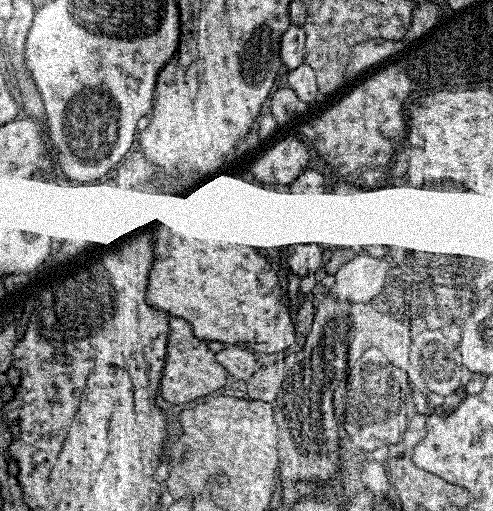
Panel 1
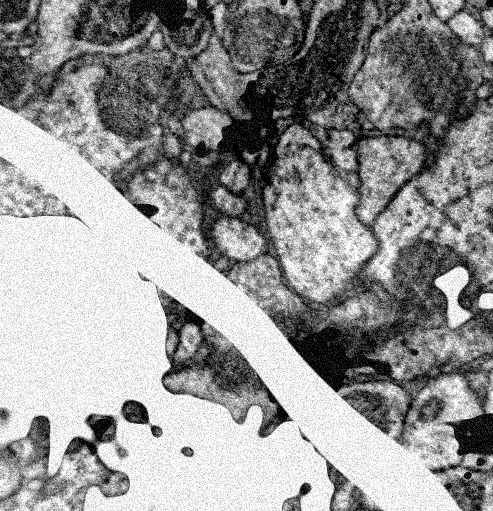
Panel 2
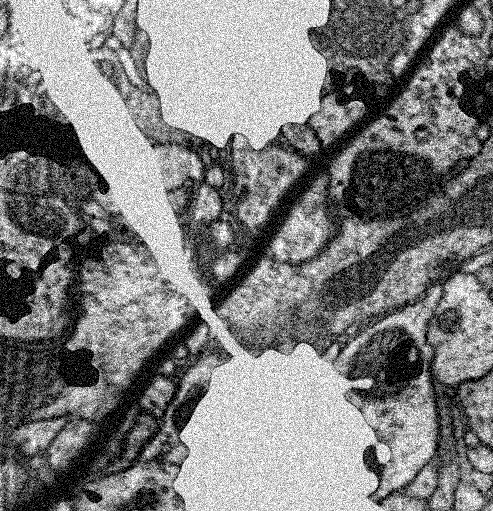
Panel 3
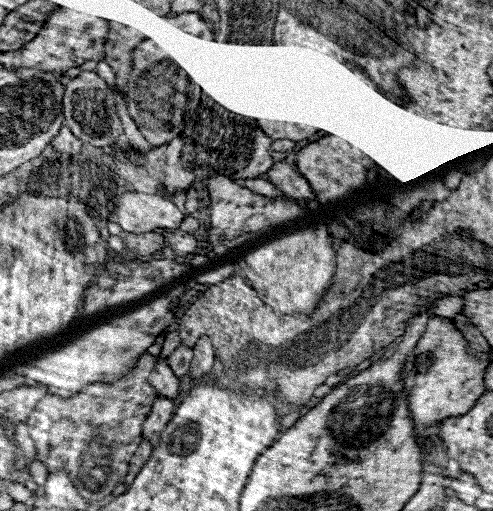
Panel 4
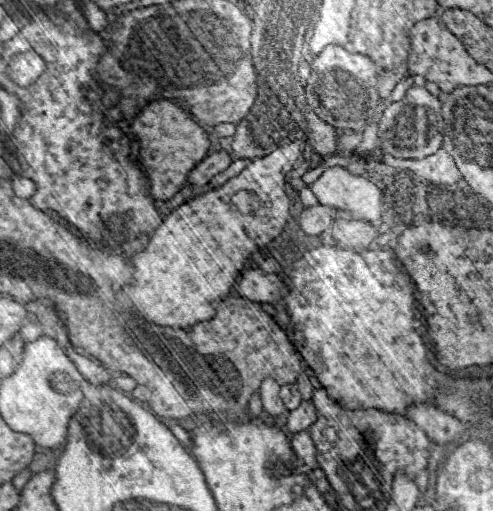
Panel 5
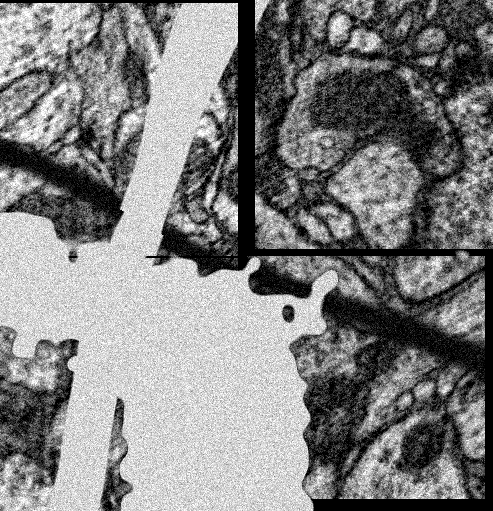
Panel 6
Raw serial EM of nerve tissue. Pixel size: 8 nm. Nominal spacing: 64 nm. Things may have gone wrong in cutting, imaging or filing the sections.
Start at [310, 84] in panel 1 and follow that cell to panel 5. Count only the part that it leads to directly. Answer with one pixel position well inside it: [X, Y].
[304, 416]

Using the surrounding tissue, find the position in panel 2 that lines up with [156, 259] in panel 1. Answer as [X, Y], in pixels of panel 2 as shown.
[342, 275]

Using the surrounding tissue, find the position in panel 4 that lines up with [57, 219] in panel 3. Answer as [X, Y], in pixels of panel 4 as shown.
[80, 230]

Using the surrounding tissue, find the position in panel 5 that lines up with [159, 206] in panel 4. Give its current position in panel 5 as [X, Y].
[339, 187]

